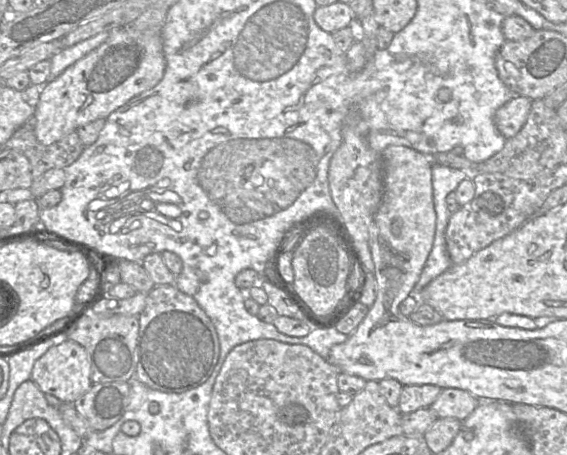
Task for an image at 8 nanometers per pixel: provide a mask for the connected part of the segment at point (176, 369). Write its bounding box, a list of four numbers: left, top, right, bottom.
[134,284,220,393]

